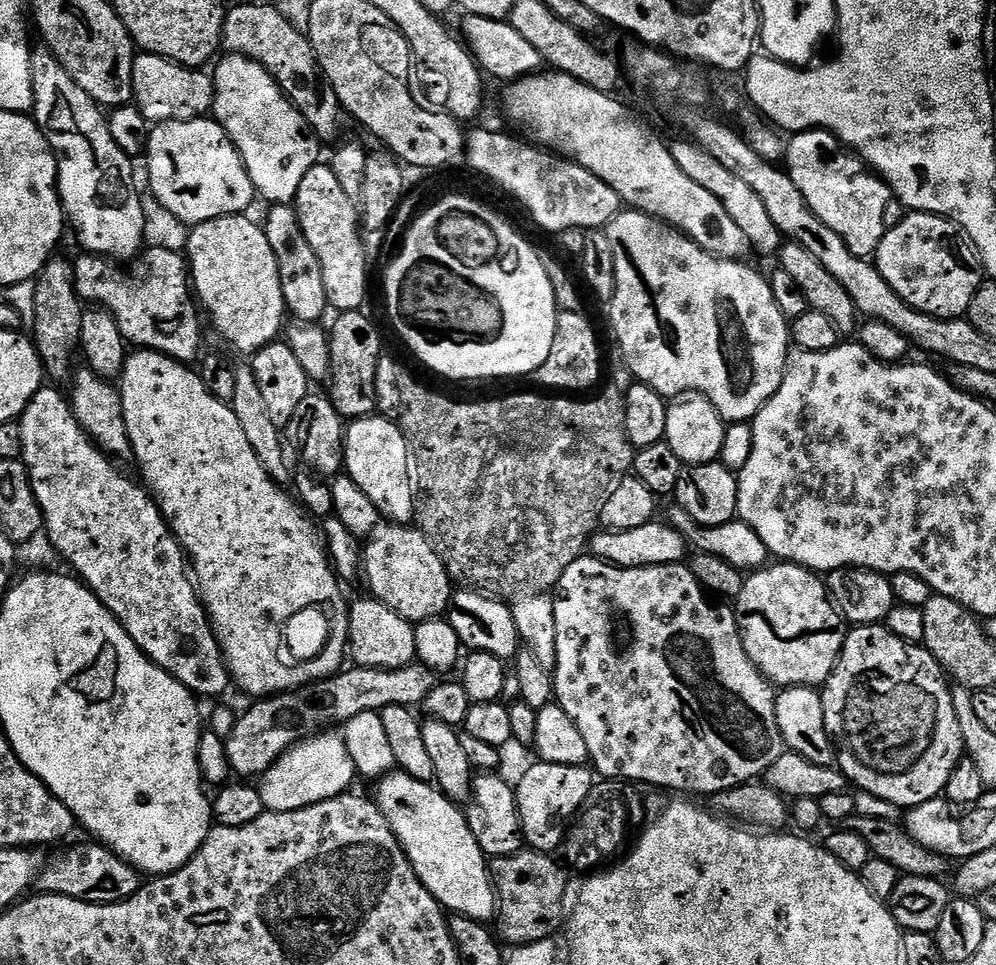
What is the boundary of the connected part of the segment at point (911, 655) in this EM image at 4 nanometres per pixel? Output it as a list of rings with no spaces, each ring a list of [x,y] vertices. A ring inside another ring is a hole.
[[[883,623],[856,626],[845,635],[844,649],[831,678],[823,685],[822,695],[826,730],[836,749],[835,763],[849,785],[857,784],[859,791],[895,804],[900,810],[917,808],[943,793],[965,751],[949,685],[944,685],[939,676],[941,666],[927,648],[902,642]]]

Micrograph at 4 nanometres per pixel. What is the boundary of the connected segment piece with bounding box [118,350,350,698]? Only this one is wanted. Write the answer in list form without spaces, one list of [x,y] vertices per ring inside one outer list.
[[[136,350],[129,355],[128,361],[124,363],[124,371],[120,373],[118,377],[118,387],[120,390],[120,397],[122,398],[122,410],[126,414],[126,430],[130,434],[130,442],[132,443],[132,455],[134,457],[135,463],[140,463],[140,468],[144,471],[144,477],[142,477],[143,483],[146,485],[149,492],[152,493],[156,505],[160,507],[160,512],[164,516],[164,520],[168,524],[168,527],[172,529],[174,535],[176,535],[177,540],[180,541],[181,548],[184,549],[185,553],[190,557],[190,568],[194,573],[195,583],[198,585],[198,591],[208,609],[208,619],[212,621],[212,629],[216,631],[216,640],[220,644],[220,648],[224,652],[224,659],[227,663],[228,670],[231,679],[245,692],[246,695],[252,696],[248,698],[267,698],[270,696],[275,696],[277,694],[288,694],[293,690],[304,690],[307,684],[312,684],[317,680],[317,682],[323,682],[339,673],[341,669],[345,667],[344,656],[346,660],[346,653],[349,651],[350,645],[348,643],[348,609],[350,607],[349,601],[346,599],[344,601],[344,592],[340,587],[342,587],[341,581],[338,579],[331,560],[328,559],[328,554],[325,545],[322,543],[321,537],[316,536],[312,533],[312,528],[307,524],[304,519],[306,519],[305,513],[302,511],[301,505],[297,503],[291,495],[287,496],[283,492],[281,485],[277,481],[273,480],[272,476],[264,468],[264,463],[258,458],[258,454],[254,454],[254,446],[250,446],[250,441],[246,439],[246,430],[242,430],[242,425],[238,422],[238,418],[234,414],[231,403],[214,398],[214,394],[210,394],[210,390],[204,384],[204,380],[200,377],[199,371],[193,370],[192,372],[187,363],[181,362],[179,360],[172,359],[171,356],[163,356],[160,352],[154,352],[151,350]]]

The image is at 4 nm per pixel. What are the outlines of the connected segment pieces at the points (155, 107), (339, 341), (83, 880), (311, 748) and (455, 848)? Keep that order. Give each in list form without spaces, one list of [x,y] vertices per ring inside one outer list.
[[[149,52],[137,55],[132,75],[134,106],[152,126],[171,120],[182,122],[207,117],[212,110],[216,88],[212,84],[212,76],[206,73],[207,71],[187,68]]]
[[[363,311],[341,312],[330,327],[330,399],[334,410],[345,422],[361,420],[376,412],[376,375],[382,355],[380,332],[376,324]]]
[[[87,842],[81,848],[72,848],[65,856],[60,856],[56,861],[49,863],[40,874],[38,888],[41,893],[50,896],[65,896],[81,900],[87,904],[117,904],[126,898],[130,898],[142,883],[141,873],[136,871],[136,867],[128,864],[116,852],[111,852],[99,842]]]
[[[325,730],[295,744],[259,781],[265,809],[270,812],[293,812],[318,802],[326,802],[349,791],[352,780],[357,779],[356,767],[346,750],[343,735]]]
[[[399,770],[381,776],[374,788],[381,814],[403,846],[418,878],[440,907],[472,920],[491,921],[498,912],[496,890],[492,887],[489,861],[470,830],[467,815],[429,781]]]

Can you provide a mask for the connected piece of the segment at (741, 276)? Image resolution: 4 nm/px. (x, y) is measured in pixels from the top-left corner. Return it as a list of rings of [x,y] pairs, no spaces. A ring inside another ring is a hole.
[[[621,210],[606,225],[603,232],[609,242],[610,263],[613,268],[611,271],[616,277],[616,292],[610,301],[612,328],[616,331],[616,340],[620,343],[620,352],[624,355],[629,370],[636,375],[633,377],[665,398],[680,398],[685,394],[705,396],[725,422],[748,422],[755,418],[767,400],[776,393],[778,386],[782,386],[790,351],[790,324],[785,320],[782,310],[778,310],[778,302],[774,302],[774,294],[770,294],[767,279],[763,275],[760,277],[754,269],[747,268],[747,263],[739,260],[719,260],[717,256],[711,256],[709,252],[699,248],[689,236],[677,232],[669,224],[655,220],[644,212]]]

